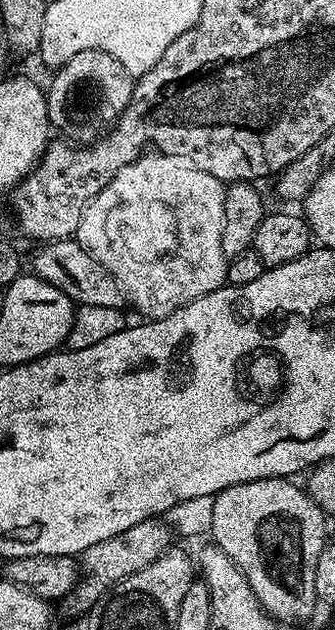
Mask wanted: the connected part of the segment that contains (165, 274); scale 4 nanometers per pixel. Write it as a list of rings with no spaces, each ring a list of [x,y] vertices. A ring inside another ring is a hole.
[[[159,151],[150,153],[141,155],[126,167],[122,167],[122,171],[118,171],[118,175],[114,175],[114,179],[110,179],[110,183],[106,183],[106,187],[102,187],[102,191],[98,191],[98,195],[94,195],[94,199],[90,199],[86,211],[82,211],[82,219],[74,234],[74,240],[87,253],[94,255],[94,259],[98,259],[98,263],[102,263],[102,267],[106,267],[106,271],[110,271],[110,275],[114,275],[114,279],[118,279],[118,283],[124,289],[130,305],[133,305],[141,313],[141,318],[144,319],[165,317],[174,311],[178,311],[178,307],[186,307],[194,299],[198,299],[202,295],[210,295],[210,291],[215,289],[221,289],[228,280],[228,263],[230,260],[222,251],[222,218],[226,212],[225,182],[219,181],[214,175],[210,175],[210,171],[202,171],[202,167],[193,163],[190,157],[179,157]]]

